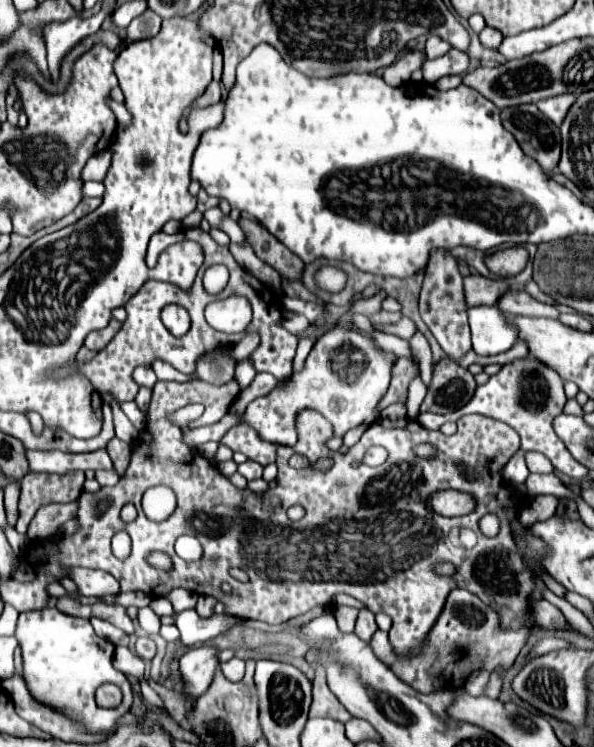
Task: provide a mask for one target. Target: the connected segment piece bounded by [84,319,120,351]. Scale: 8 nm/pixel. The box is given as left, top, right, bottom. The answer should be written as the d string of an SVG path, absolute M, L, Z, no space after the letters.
M112 319L108 323L106 329L100 329L100 331L92 331L86 339L84 339L84 347L88 347L90 351L100 351L108 345L108 341L120 331L120 323L116 319Z

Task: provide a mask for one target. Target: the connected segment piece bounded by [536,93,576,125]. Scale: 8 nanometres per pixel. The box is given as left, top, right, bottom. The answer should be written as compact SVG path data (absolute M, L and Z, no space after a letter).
M564 93L564 95L556 95L556 97L548 97L544 101L538 101L538 109L556 125L562 123L564 115L568 113L568 109L572 107L572 103L576 101L574 93Z

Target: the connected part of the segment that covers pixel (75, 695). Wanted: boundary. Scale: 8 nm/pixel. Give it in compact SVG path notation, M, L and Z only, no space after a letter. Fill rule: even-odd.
M56 607L26 611L18 617L16 639L24 657L26 685L38 701L62 709L92 731L112 729L112 725L130 709L132 689L126 675L112 665L114 645L108 639L98 637L88 619L66 615ZM104 683L114 683L122 689L122 703L114 709L98 707L94 701L96 689Z

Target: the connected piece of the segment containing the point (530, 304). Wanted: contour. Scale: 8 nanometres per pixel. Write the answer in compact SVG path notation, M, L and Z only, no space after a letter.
M508 291L498 301L498 307L512 317L524 315L524 317L546 317L546 319L558 319L560 311L554 305L546 305L530 297L526 291Z

